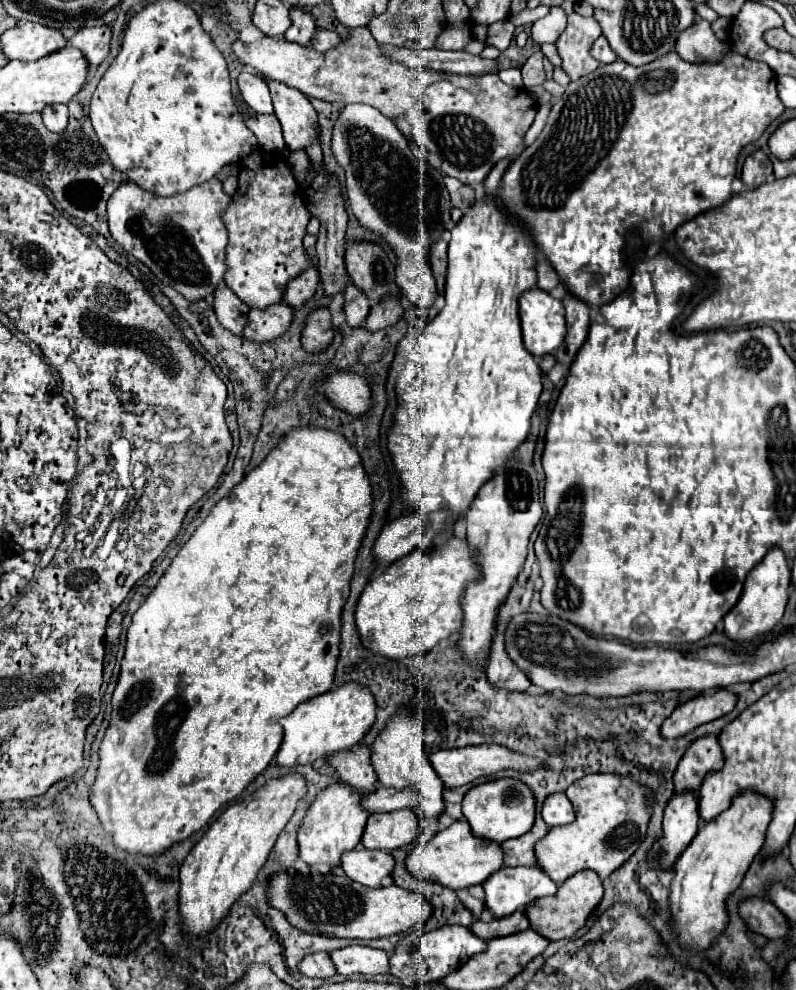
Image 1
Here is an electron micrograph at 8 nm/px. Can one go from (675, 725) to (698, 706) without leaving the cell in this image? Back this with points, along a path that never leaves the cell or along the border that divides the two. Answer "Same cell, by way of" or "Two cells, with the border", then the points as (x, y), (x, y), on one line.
Same cell, by way of (691, 725)

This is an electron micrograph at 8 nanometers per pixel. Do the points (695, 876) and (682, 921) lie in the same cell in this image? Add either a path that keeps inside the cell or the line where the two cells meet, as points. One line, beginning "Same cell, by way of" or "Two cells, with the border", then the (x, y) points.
Same cell, by way of (690, 899)

